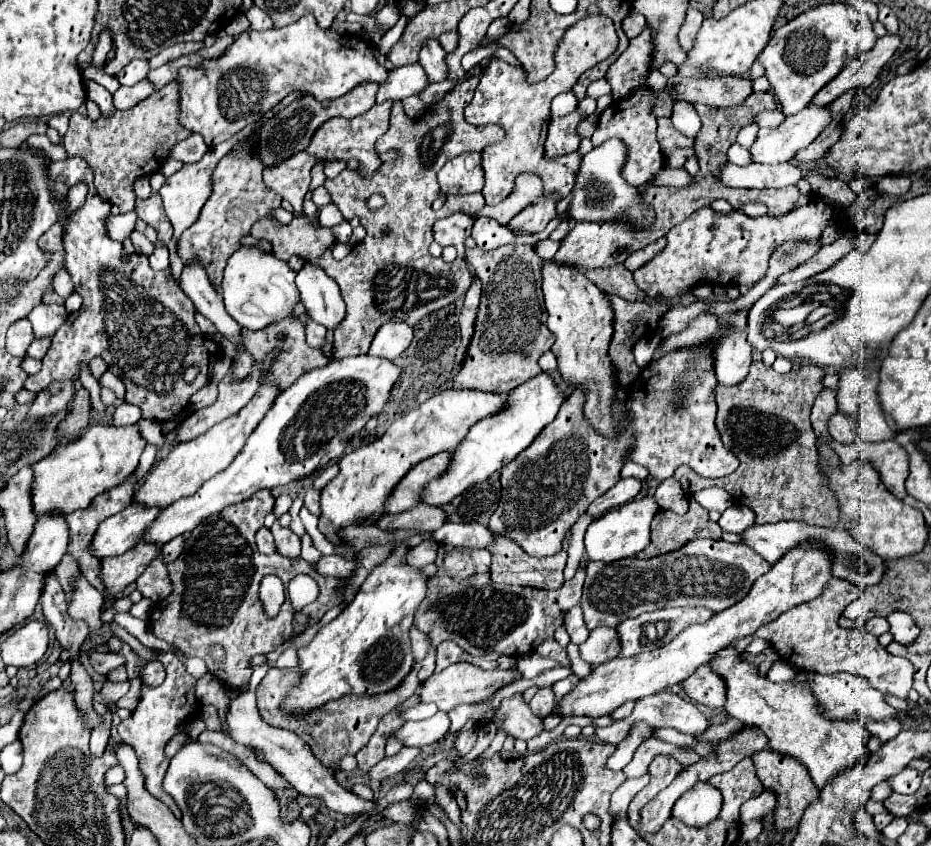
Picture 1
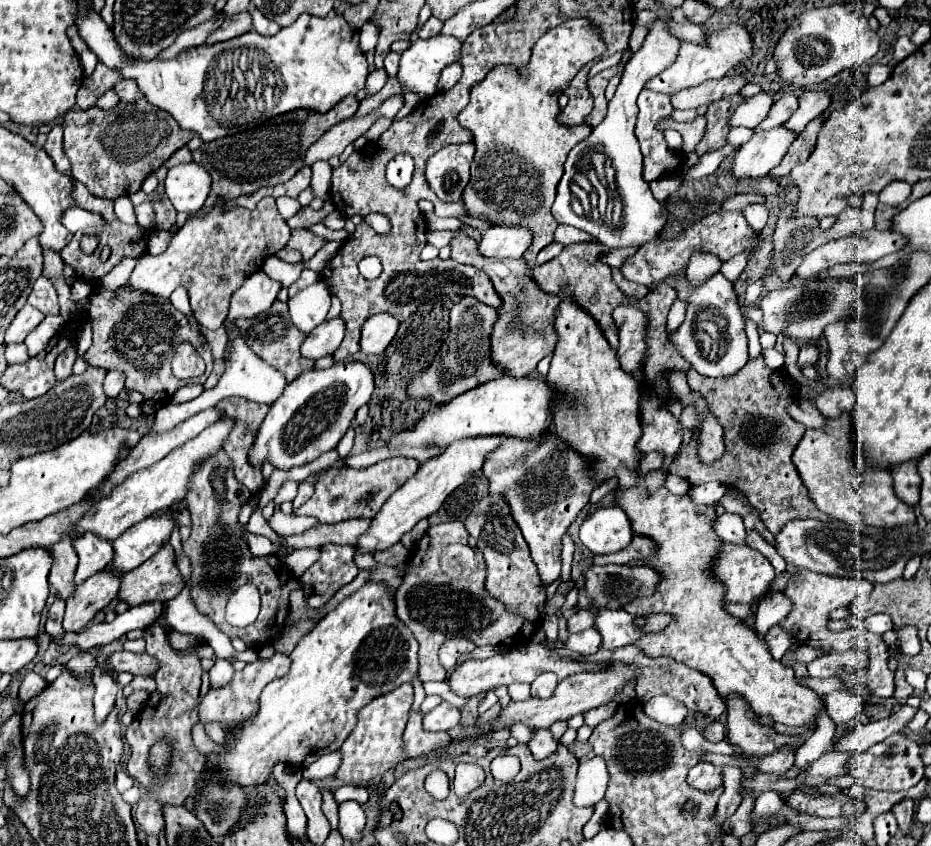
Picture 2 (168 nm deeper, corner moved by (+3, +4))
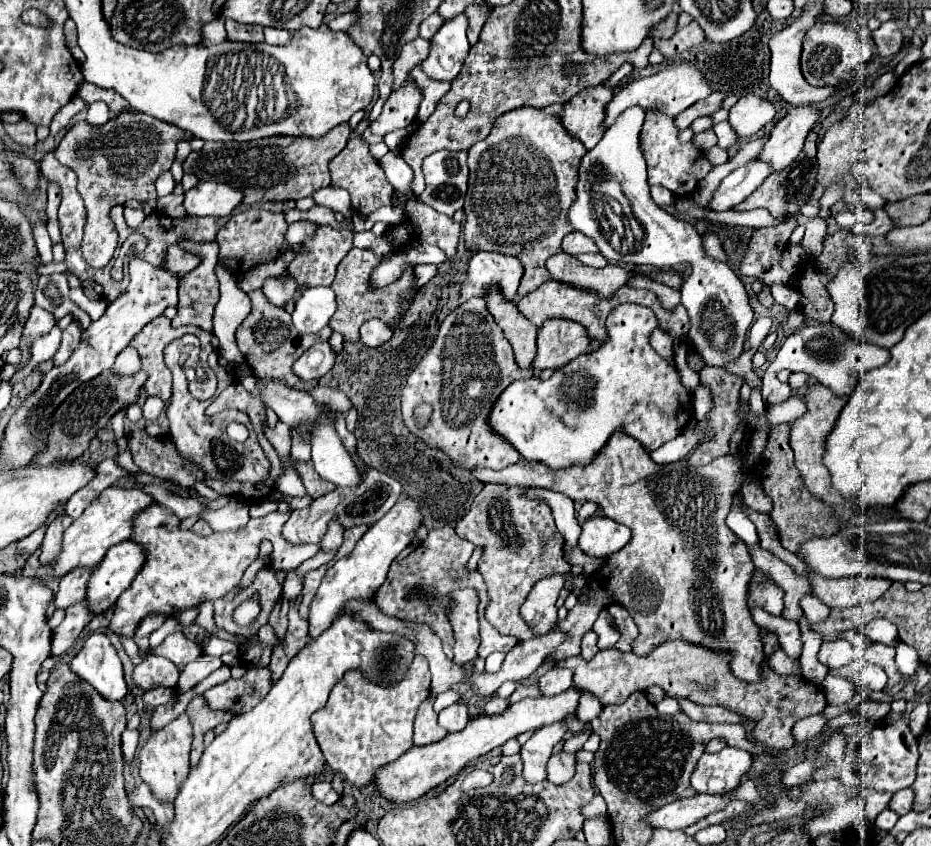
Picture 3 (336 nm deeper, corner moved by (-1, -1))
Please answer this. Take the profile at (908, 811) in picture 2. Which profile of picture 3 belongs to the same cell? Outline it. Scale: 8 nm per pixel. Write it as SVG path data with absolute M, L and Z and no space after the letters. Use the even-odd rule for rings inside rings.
M898 790L894 796L892 796L892 802L890 802L890 808L902 816L902 814L908 814L912 810L912 802L914 802L914 792L912 790Z

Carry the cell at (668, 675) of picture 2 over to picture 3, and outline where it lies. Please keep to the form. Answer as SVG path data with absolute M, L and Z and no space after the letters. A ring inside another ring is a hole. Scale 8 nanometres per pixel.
M680 698L678 702L682 712L686 712L696 722L742 722L742 718L736 712L726 710L722 706L698 706L684 698Z

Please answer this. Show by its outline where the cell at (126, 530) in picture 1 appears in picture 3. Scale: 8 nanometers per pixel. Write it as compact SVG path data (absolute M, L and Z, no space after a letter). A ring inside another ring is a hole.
M78 566L76 570L68 572L62 580L60 580L60 590L54 596L54 606L66 610L68 606L80 602L82 598L86 598L86 586L90 580L94 568L82 568Z

